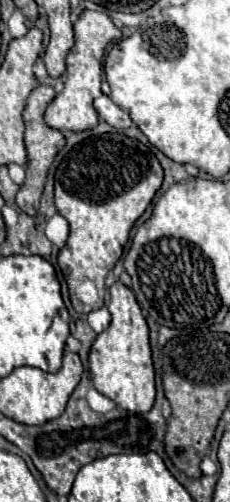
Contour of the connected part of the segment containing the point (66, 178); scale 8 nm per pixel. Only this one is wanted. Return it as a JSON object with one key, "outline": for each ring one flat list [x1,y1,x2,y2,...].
{"outline":[[122,133,92,135,74,145,74,149,58,165,54,185,56,209,70,223,70,237,60,249,58,265,66,275,72,305,78,313,88,314,104,306,106,275,122,257,132,225,152,203,162,179,162,165,150,147]]}

